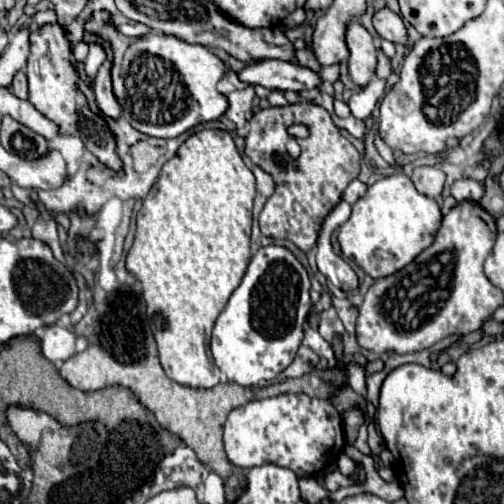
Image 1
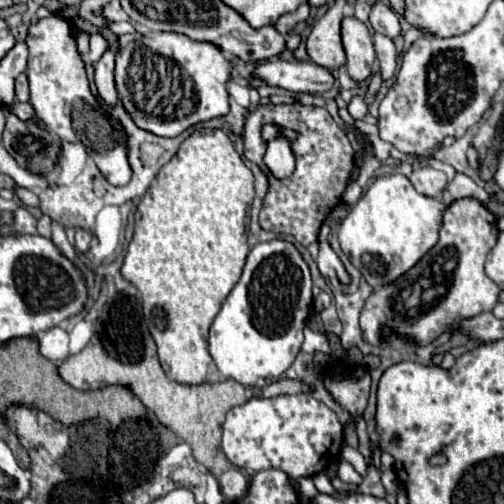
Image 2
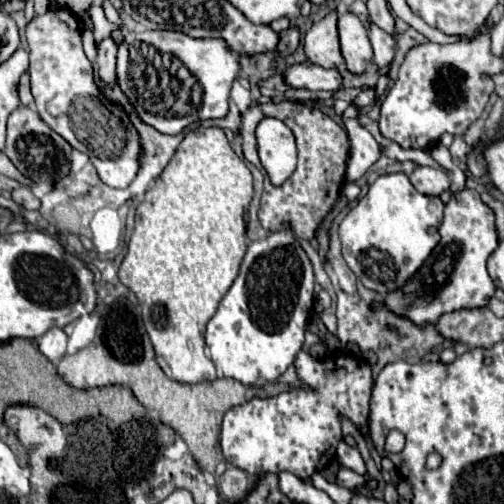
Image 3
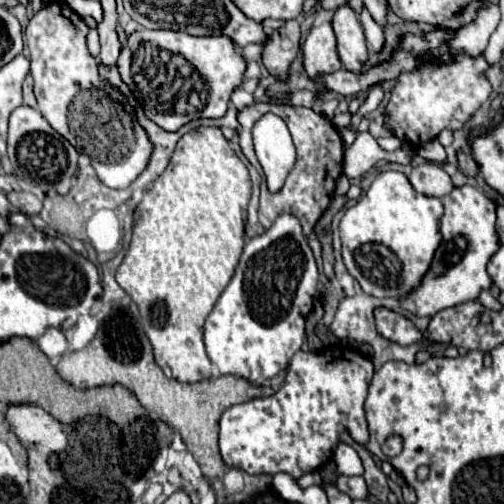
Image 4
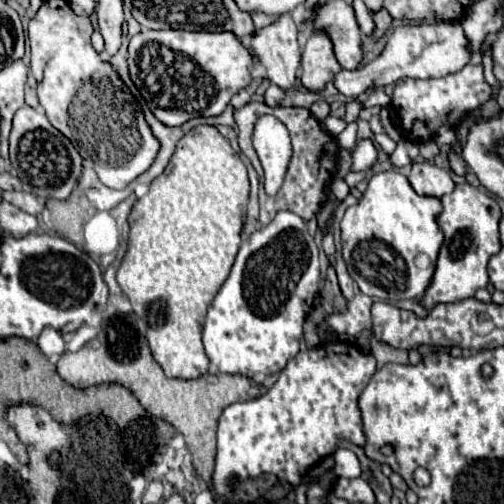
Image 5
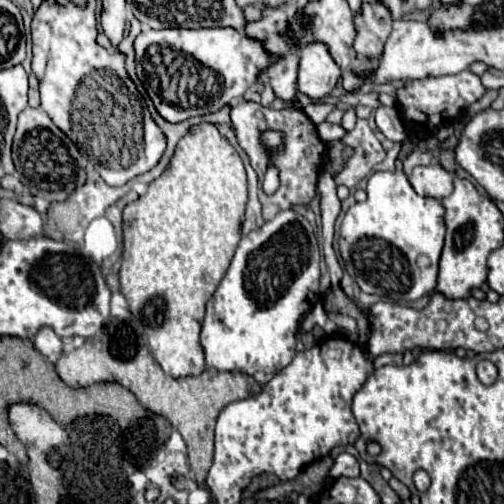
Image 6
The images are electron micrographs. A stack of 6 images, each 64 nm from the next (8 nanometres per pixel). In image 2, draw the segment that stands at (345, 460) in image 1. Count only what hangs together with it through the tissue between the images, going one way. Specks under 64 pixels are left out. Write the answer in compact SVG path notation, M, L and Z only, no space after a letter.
M340 462L340 468L338 468L338 478L346 484L360 484L362 482L362 476L352 468L352 464L348 462Z

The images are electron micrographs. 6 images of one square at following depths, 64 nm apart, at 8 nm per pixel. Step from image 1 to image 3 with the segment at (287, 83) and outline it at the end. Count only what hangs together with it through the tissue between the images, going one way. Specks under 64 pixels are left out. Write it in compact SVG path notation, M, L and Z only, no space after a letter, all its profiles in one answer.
M296 64L286 70L286 82L294 88L308 90L342 90L342 76L338 70L324 70L312 64Z

